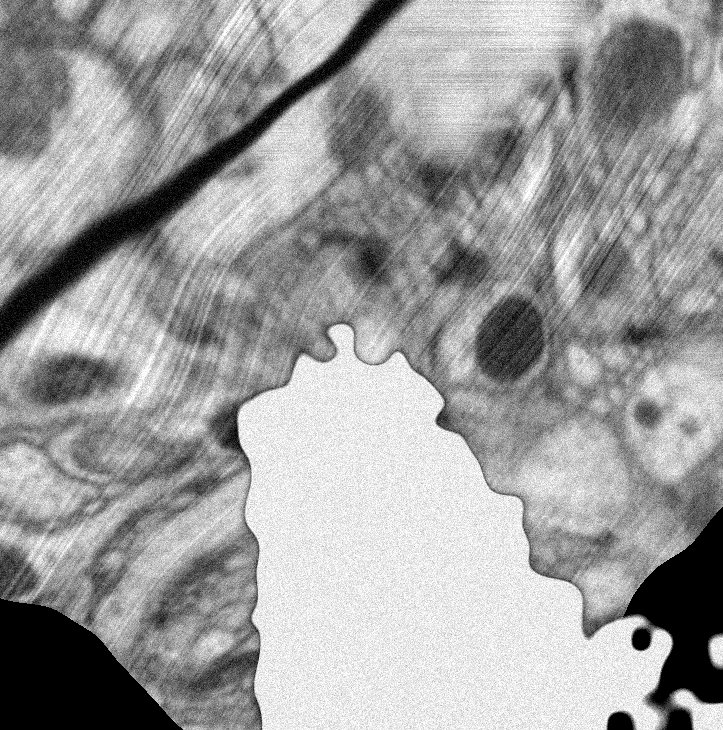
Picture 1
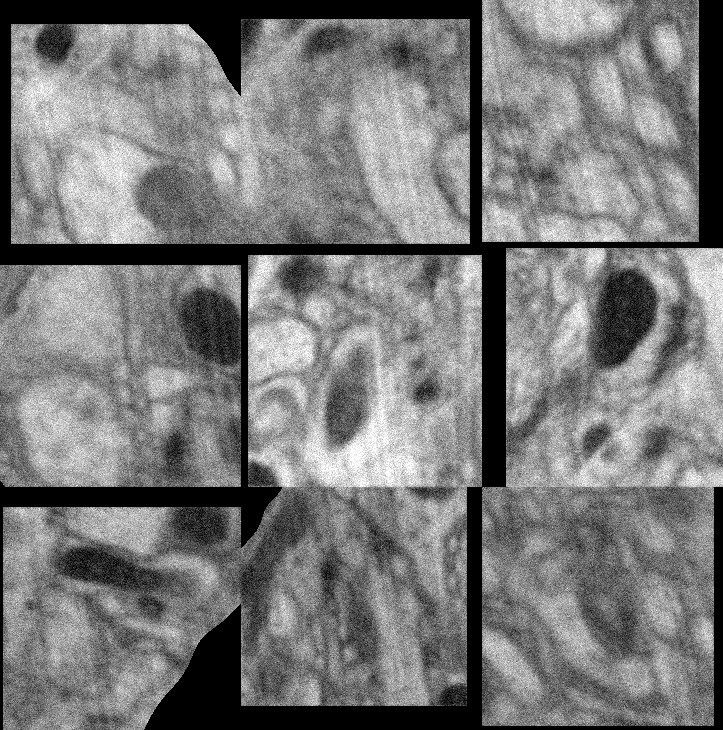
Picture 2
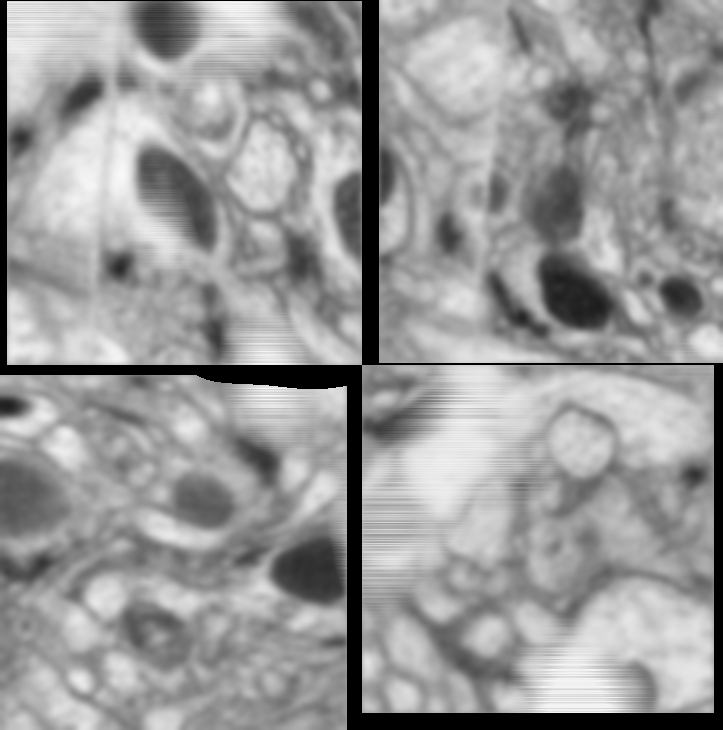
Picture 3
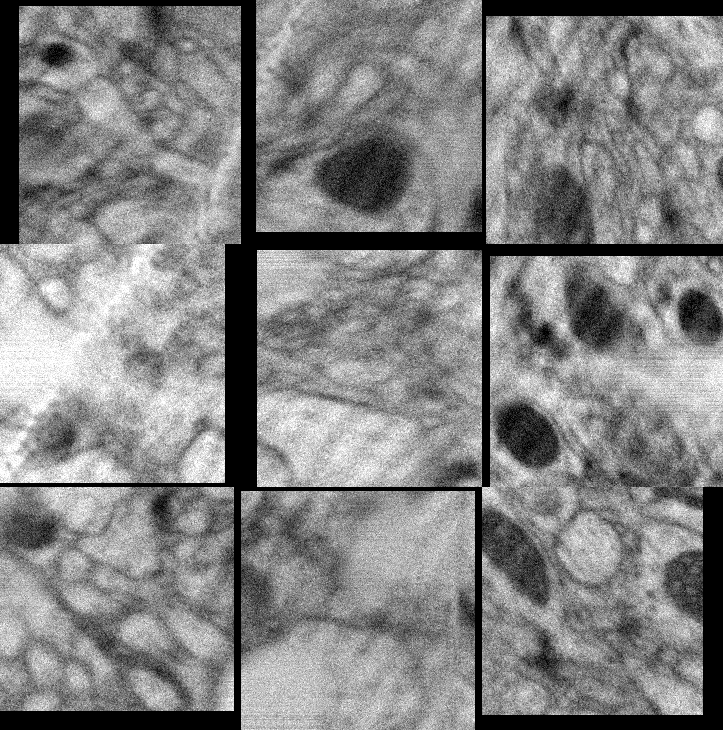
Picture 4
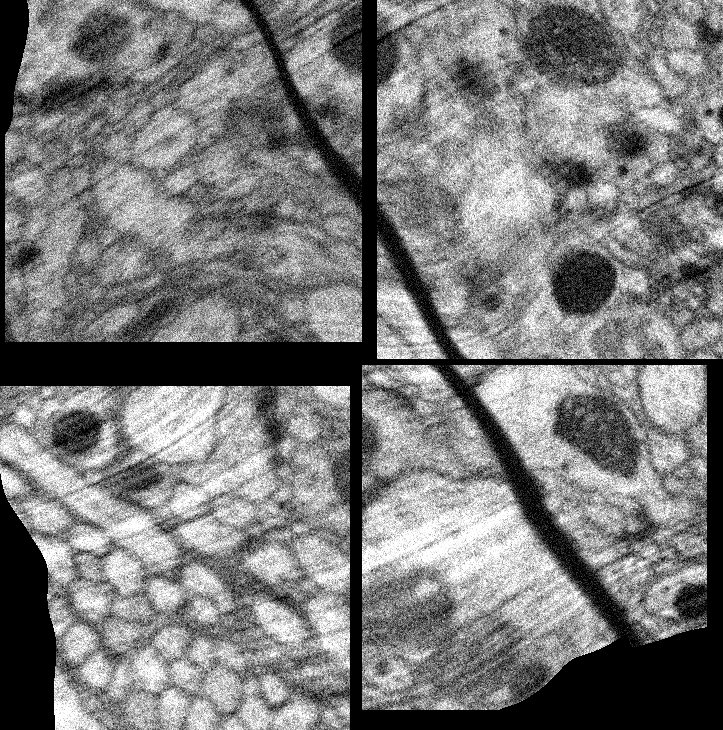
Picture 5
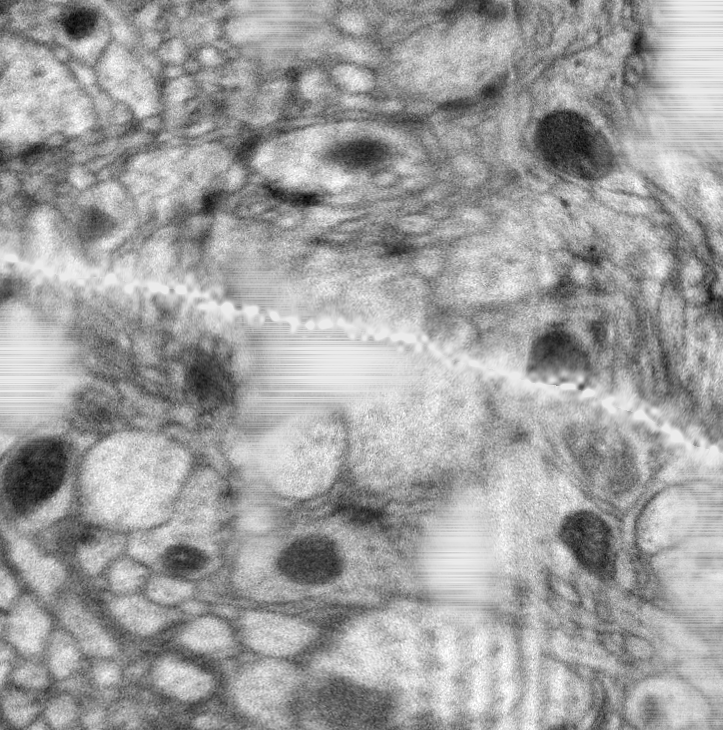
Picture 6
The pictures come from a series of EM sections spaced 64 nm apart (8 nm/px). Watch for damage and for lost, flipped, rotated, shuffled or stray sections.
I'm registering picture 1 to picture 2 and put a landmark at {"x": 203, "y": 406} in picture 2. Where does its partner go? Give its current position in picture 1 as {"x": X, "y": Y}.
{"x": 584, "y": 320}

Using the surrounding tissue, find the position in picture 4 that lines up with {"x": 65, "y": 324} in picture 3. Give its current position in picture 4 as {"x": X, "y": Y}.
{"x": 426, "y": 669}

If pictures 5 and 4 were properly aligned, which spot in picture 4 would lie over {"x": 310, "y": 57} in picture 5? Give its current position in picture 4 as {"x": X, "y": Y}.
{"x": 293, "y": 185}

